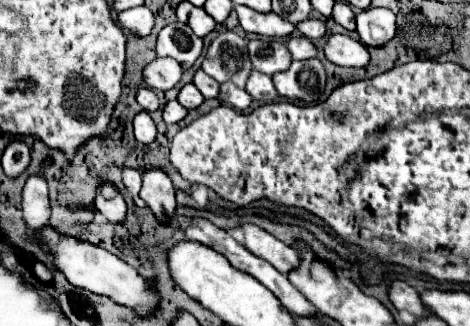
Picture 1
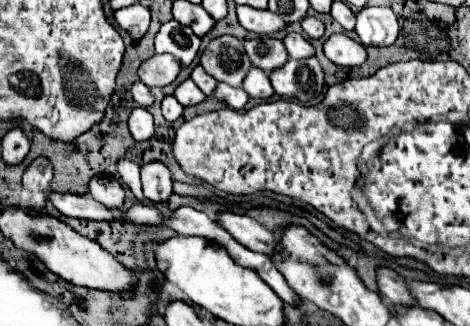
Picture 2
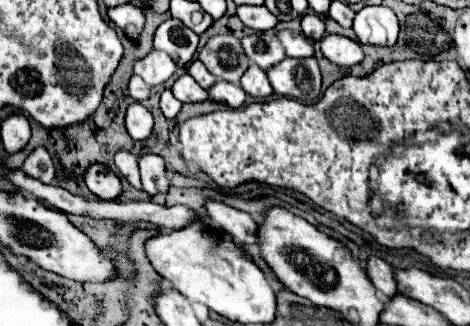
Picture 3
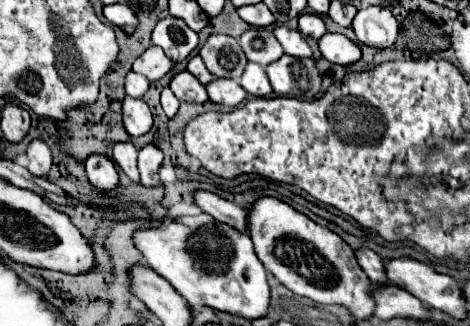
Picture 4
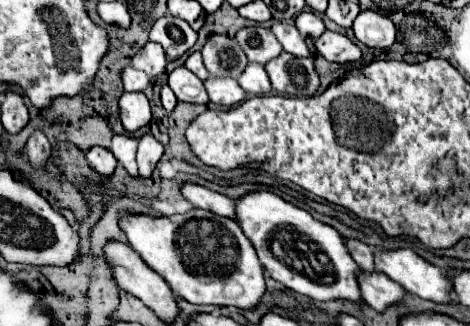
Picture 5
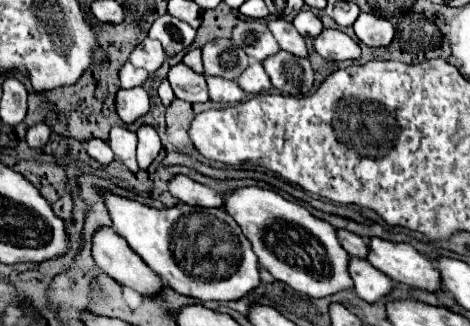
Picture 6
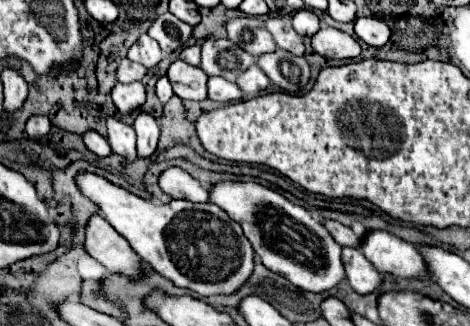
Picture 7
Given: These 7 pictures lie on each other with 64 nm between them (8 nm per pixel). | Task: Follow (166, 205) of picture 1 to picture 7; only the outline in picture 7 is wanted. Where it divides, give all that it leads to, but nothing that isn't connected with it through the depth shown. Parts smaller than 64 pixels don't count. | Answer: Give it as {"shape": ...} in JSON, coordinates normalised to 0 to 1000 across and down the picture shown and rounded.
{"shape":[[[294,350],[285,374],[285,399],[294,411],[294,485],[319,485],[332,466],[340,393],[319,350]]]}

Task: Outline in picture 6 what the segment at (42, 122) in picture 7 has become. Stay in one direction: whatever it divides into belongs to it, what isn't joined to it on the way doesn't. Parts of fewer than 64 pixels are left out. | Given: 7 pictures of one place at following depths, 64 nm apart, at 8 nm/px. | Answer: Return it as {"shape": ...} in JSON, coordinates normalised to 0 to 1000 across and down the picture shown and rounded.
{"shape":[[[81,380],[81,387],[68,387],[60,393],[60,411],[55,411],[55,436],[64,454],[72,460],[89,460],[102,436],[102,417],[106,417],[106,393],[98,380]]]}

